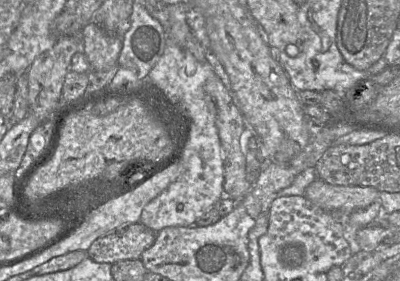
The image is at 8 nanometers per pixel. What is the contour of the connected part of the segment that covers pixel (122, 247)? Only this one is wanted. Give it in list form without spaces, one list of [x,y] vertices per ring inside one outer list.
[[[141,222],[122,224],[97,238],[87,250],[87,256],[95,262],[109,264],[128,259],[140,259],[143,251],[153,245],[156,234],[157,232]]]

